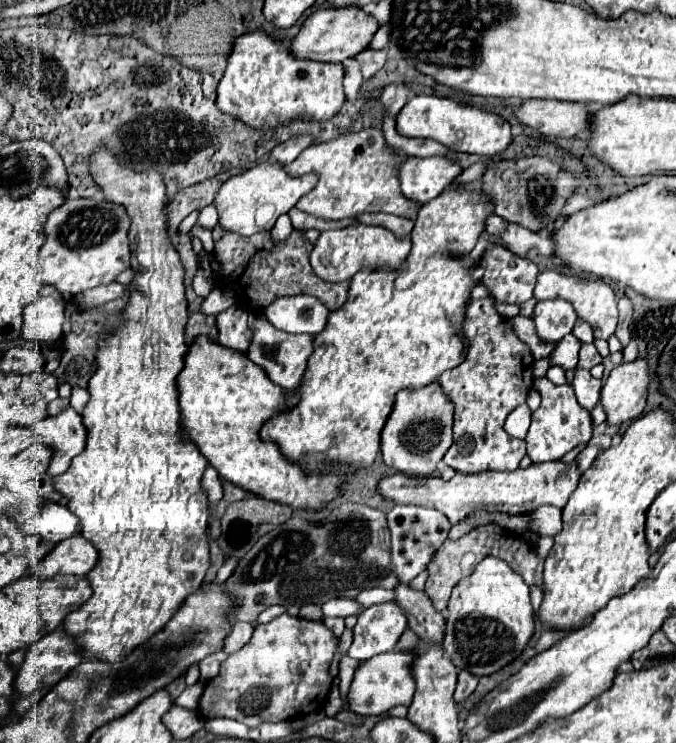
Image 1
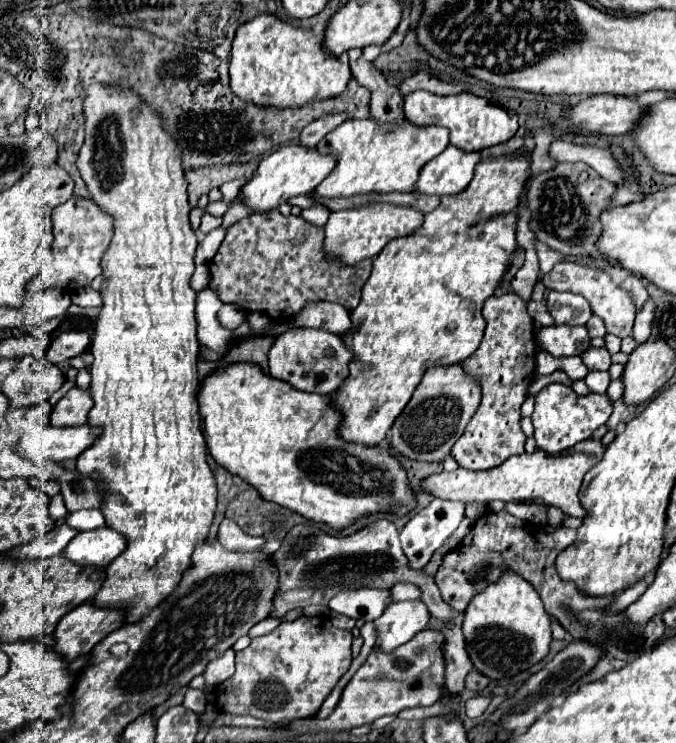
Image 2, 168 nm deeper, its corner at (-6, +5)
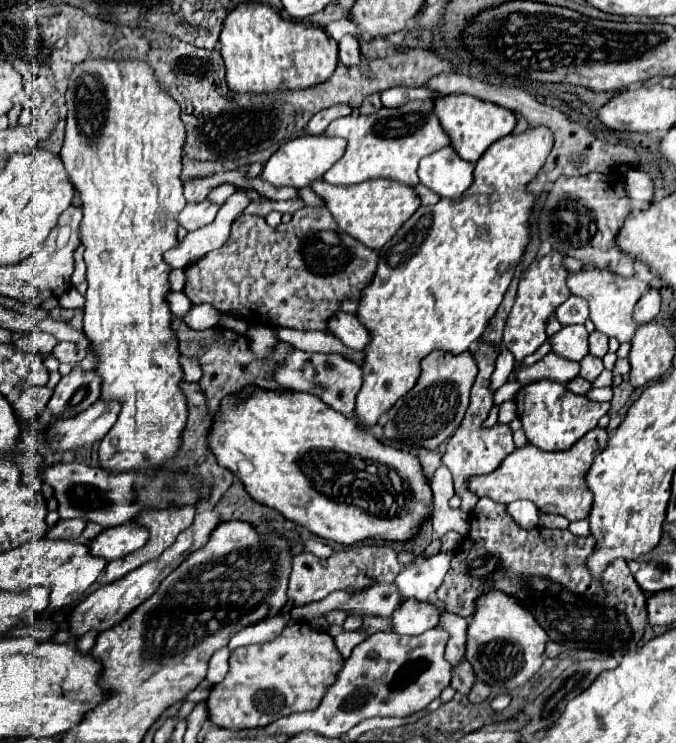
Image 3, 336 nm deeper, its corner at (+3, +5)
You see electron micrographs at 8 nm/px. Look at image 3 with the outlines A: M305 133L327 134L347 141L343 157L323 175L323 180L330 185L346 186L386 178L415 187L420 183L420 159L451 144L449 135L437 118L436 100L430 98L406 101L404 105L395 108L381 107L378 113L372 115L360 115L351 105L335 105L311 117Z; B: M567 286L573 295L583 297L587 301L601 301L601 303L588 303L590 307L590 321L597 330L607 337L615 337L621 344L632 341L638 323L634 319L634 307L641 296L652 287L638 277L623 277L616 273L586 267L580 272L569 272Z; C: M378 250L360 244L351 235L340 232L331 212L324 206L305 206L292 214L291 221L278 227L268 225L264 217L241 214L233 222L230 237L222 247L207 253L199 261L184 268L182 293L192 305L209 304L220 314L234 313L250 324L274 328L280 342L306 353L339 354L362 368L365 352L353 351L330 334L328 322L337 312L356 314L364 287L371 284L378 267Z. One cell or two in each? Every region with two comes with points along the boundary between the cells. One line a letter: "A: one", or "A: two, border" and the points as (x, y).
A: two, border (355, 112), (335, 118), (326, 127), (325, 133)
B: one
C: two, border (274, 328), (287, 327), (302, 330), (322, 330), (329, 334)

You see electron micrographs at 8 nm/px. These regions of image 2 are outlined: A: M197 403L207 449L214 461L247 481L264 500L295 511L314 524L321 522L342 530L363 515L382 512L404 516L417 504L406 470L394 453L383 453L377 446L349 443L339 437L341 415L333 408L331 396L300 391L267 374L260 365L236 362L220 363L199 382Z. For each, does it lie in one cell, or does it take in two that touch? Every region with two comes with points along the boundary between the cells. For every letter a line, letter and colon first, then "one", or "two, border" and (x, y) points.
A: one

